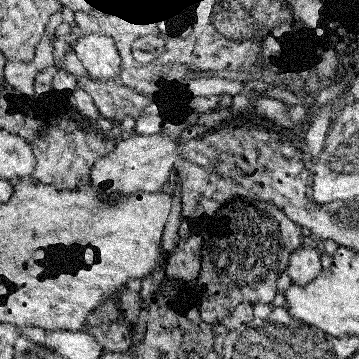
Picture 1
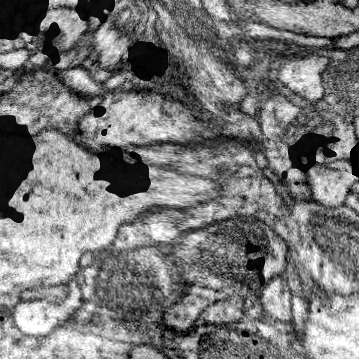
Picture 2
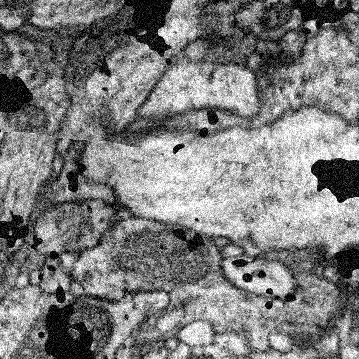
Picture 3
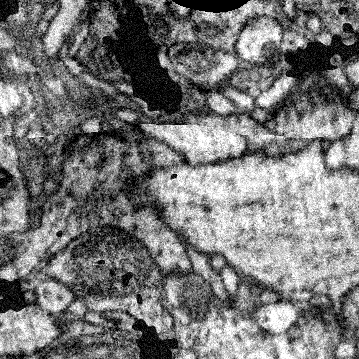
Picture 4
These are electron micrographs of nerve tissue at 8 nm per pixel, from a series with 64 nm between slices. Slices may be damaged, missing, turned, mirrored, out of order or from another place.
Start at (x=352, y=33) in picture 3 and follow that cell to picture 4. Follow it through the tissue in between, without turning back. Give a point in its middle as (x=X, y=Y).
(x=355, y=73)

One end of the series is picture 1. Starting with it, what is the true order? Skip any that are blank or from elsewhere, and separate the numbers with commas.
1, 4, 2, 3

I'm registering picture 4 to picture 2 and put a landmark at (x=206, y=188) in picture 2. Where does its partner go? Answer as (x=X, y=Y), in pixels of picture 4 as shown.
(x=121, y=191)

